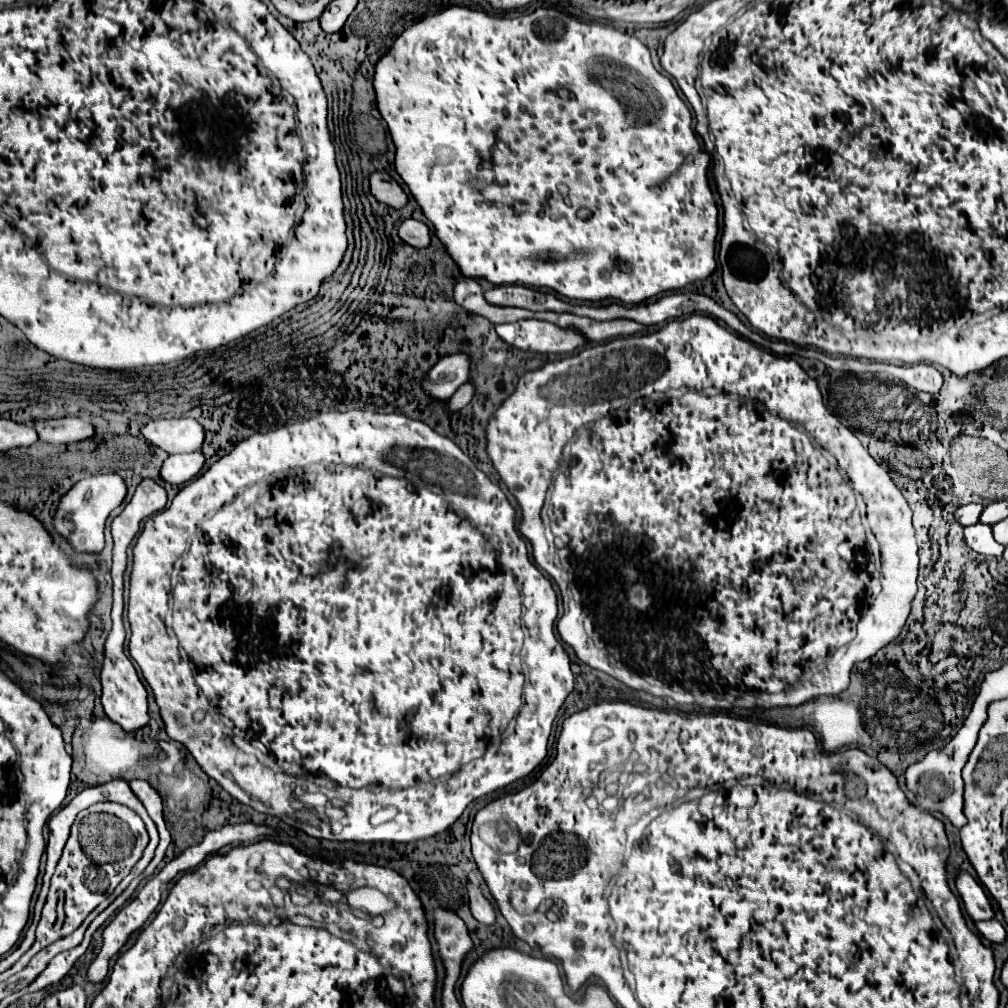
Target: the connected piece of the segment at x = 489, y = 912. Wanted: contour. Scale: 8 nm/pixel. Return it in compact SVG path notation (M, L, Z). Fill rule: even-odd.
M469 884L469 906L471 906L471 914L477 922L485 924L485 926L493 926L495 924L495 910L489 904L489 900L481 894L481 890L473 884Z

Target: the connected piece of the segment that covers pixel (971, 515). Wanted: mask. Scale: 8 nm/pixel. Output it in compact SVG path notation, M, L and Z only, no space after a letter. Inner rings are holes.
M965 504L955 512L955 516L963 526L971 526L979 522L981 512L983 512L983 504Z

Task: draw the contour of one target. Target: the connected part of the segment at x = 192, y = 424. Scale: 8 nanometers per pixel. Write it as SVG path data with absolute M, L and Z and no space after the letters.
M195 418L151 420L143 426L145 440L169 454L195 452L205 442L205 428Z

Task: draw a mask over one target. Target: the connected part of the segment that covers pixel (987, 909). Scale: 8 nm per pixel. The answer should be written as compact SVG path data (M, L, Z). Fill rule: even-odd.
M961 872L961 876L957 878L957 890L959 890L959 896L963 898L963 906L965 906L967 914L975 922L995 918L991 898L985 894L983 886L973 876L969 876L967 872Z

